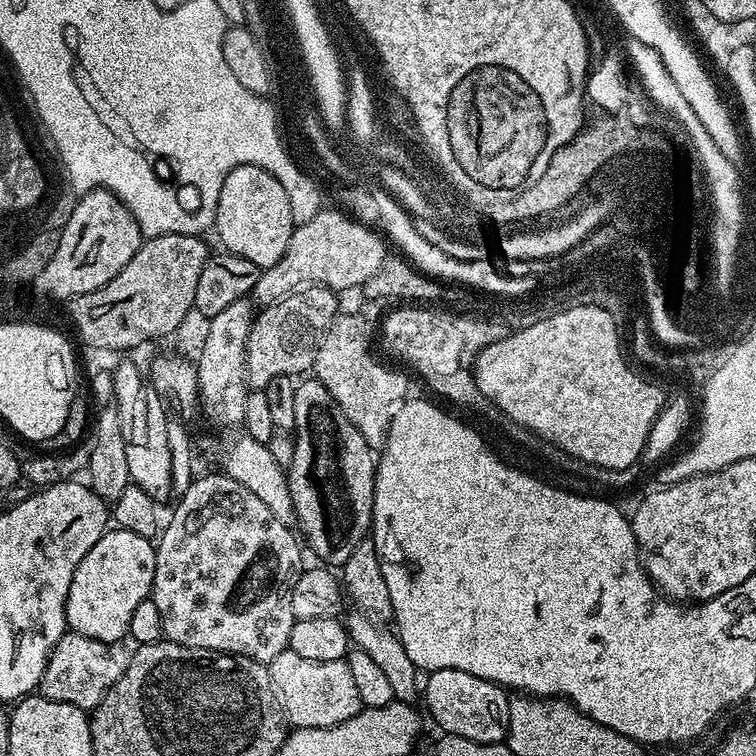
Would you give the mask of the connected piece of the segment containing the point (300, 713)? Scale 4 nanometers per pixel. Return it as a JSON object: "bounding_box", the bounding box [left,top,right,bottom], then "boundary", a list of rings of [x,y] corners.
{"bounding_box":[268,650,362,729],"boundary":[[[286,650],[271,660],[268,673],[284,710],[285,721],[293,729],[333,728],[362,711],[358,685],[350,674],[347,659],[314,662],[311,658],[301,658],[299,654]]]}

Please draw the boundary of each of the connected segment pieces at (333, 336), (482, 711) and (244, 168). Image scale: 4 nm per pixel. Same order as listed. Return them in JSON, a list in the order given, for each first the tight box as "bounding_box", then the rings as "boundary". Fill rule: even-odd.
[{"bounding_box":[314,315,409,450],"boundary":[[[337,315],[324,333],[324,339],[316,350],[314,376],[330,390],[330,398],[338,402],[342,414],[358,426],[362,438],[366,438],[373,450],[383,449],[388,442],[392,419],[398,414],[405,400],[409,399],[408,380],[400,372],[379,364],[368,349],[364,328],[356,316]]]},{"bounding_box":[422,670,511,744],"boundary":[[[434,670],[433,672],[427,673],[426,679],[428,679],[428,681],[426,681],[425,684],[423,681],[422,684],[422,700],[424,696],[424,704],[426,707],[428,707],[428,712],[430,715],[432,715],[433,722],[441,728],[439,730],[441,733],[447,734],[449,736],[457,736],[458,738],[470,738],[470,742],[478,742],[479,744],[502,744],[507,741],[508,731],[511,726],[511,699],[509,693],[505,691],[505,689],[501,687],[501,685],[490,682],[486,678],[478,678],[474,674],[466,674],[466,670]]]},{"bounding_box":[214,164,294,269],"boundary":[[[240,164],[222,182],[220,196],[216,200],[214,232],[220,235],[223,251],[233,252],[238,258],[254,262],[260,269],[274,266],[292,237],[294,221],[290,210],[290,198],[278,178],[253,164]]]}]

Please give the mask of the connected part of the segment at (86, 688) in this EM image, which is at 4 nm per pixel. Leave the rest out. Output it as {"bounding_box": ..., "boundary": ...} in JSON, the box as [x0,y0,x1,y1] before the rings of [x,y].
{"bounding_box":[39,630,130,710],"boundary":[[[71,630],[65,631],[63,638],[48,655],[46,670],[40,679],[39,695],[54,702],[70,702],[70,706],[85,710],[97,708],[110,686],[114,686],[114,682],[118,682],[126,670],[130,652],[124,646],[120,642],[107,644]]]}

